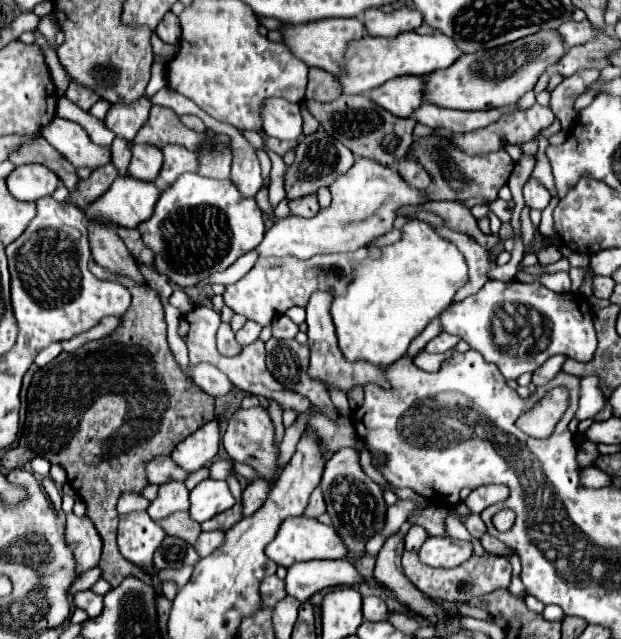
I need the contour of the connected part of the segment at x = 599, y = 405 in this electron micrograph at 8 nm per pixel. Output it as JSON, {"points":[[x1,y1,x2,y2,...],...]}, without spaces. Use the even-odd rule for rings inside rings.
{"points":[[594,375,586,376,582,379,582,397,580,397,580,407,576,411,576,419,588,419,588,417,596,417,596,413,600,413,604,409,604,399,598,391,598,381,594,379]]}

